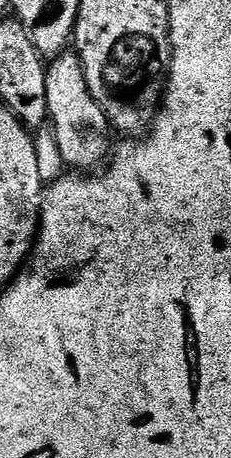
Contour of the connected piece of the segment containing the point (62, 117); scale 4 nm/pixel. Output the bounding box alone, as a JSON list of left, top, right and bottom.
[46,51,114,171]

